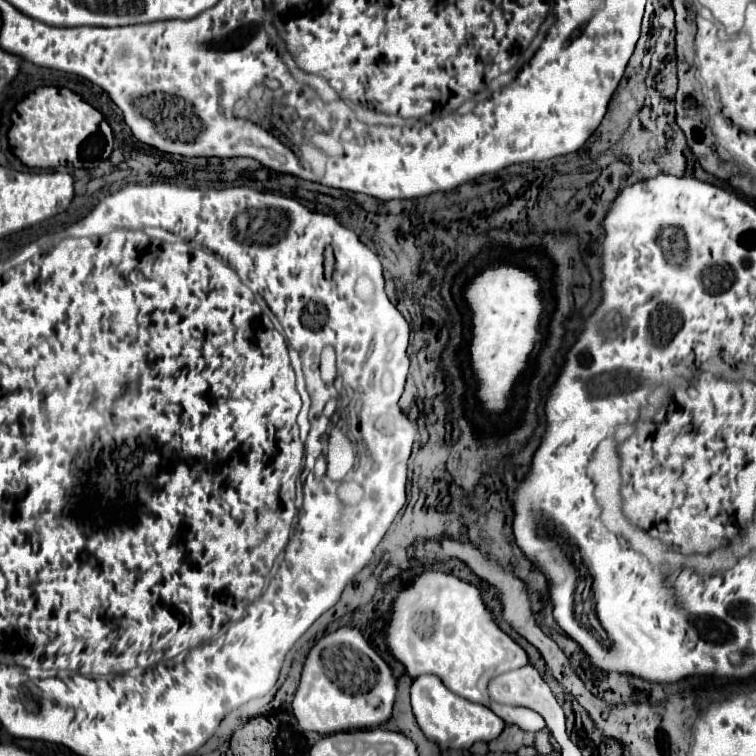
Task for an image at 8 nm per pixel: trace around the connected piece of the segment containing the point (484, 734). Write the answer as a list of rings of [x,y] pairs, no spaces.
[[[424,674],[414,678],[412,688],[412,708],[414,708],[414,716],[418,720],[418,726],[422,728],[422,732],[426,734],[426,738],[438,742],[440,748],[470,748],[474,742],[484,740],[490,742],[494,738],[500,736],[500,732],[504,730],[504,720],[500,720],[490,708],[482,706],[482,704],[474,704],[470,700],[464,700],[462,696],[456,696],[454,692],[450,692],[438,676],[432,674]]]

